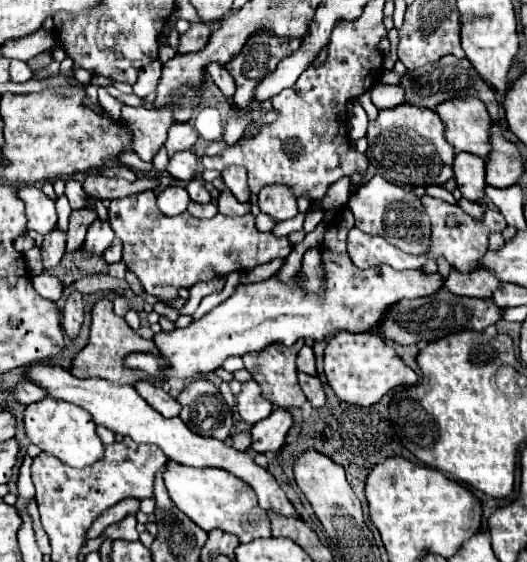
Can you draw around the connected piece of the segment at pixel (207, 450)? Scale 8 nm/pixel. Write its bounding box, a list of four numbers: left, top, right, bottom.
[25,364,299,518]

